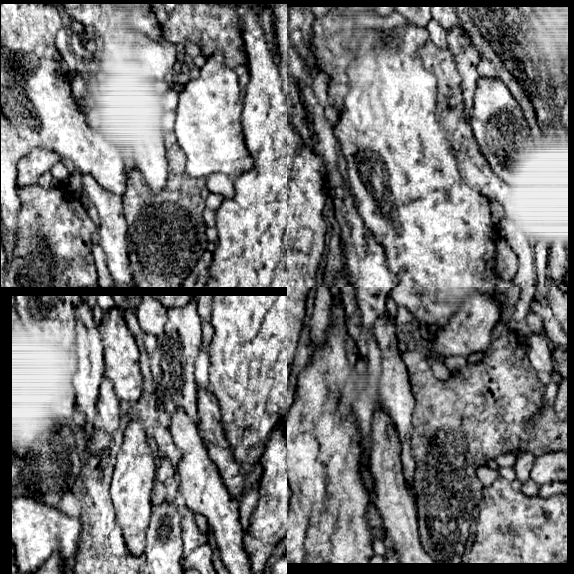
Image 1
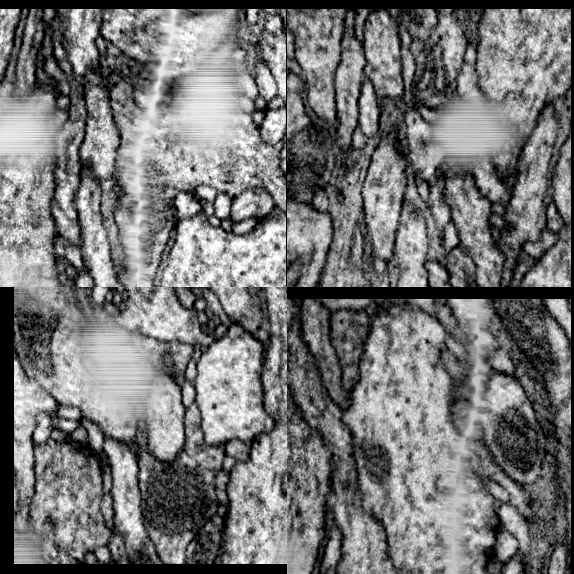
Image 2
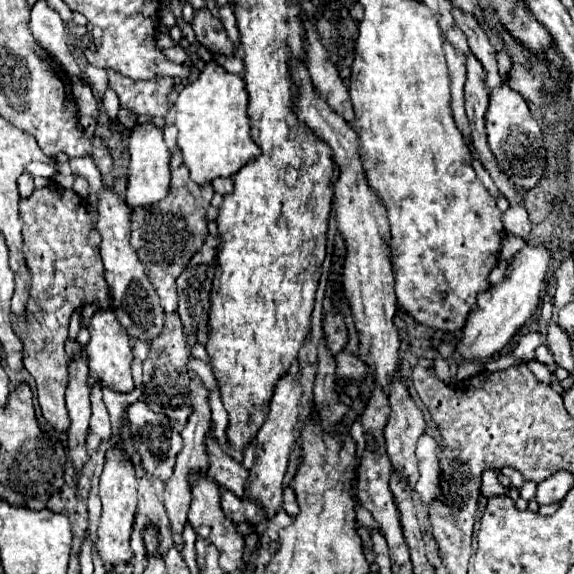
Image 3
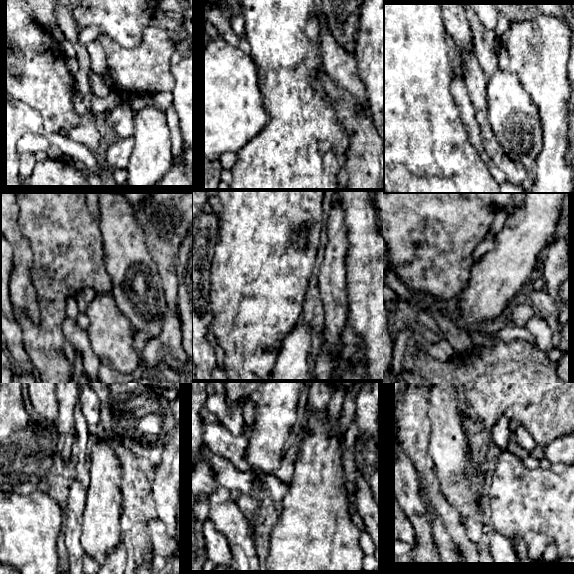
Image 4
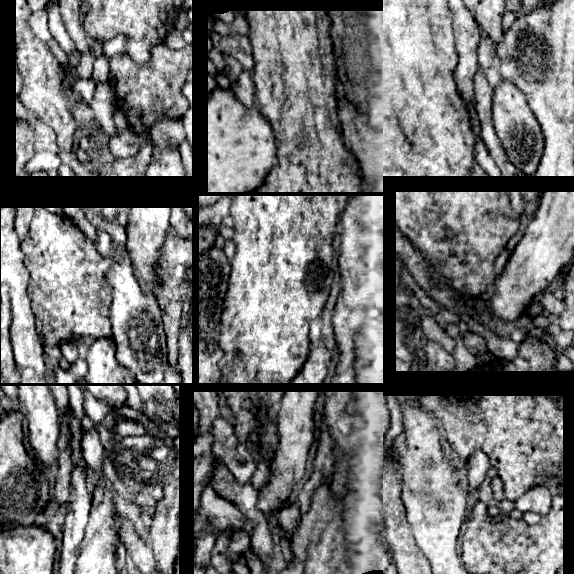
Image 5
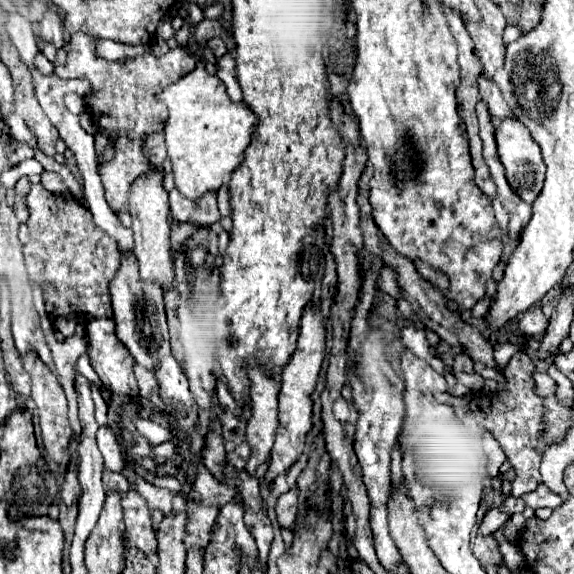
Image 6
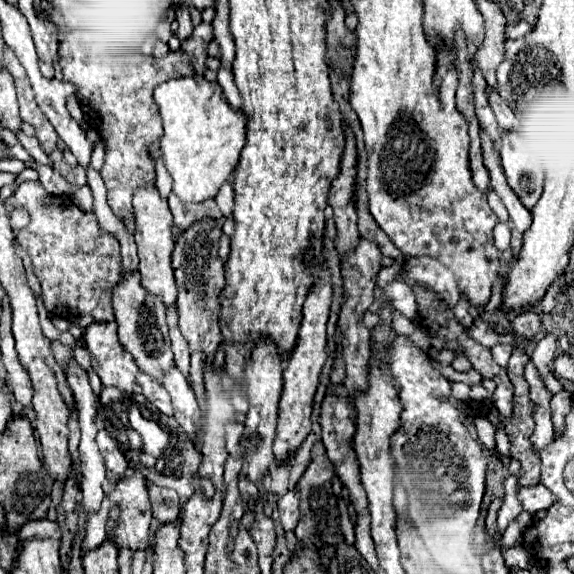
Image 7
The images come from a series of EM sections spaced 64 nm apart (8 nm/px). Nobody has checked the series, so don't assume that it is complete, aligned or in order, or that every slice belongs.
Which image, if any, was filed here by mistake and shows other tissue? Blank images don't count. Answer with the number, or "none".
none

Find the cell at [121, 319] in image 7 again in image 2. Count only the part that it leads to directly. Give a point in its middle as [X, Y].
[418, 18]

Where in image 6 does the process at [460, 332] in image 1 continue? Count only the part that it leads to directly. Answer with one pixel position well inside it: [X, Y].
[545, 80]

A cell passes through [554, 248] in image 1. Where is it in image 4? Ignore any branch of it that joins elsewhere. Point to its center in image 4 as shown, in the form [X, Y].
[556, 267]

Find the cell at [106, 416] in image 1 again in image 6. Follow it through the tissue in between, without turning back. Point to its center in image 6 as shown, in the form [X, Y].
[106, 439]

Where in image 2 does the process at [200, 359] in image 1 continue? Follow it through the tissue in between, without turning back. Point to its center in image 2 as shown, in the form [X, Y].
[468, 91]

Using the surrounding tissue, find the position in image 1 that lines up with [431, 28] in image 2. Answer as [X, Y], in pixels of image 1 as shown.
[167, 328]

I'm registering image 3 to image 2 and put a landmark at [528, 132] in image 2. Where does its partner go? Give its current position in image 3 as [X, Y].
[260, 417]

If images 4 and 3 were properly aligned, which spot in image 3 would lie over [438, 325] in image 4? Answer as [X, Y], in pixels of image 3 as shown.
[446, 352]

